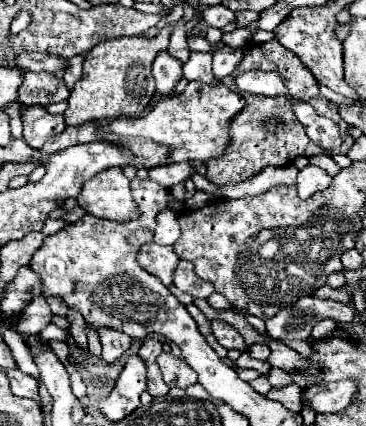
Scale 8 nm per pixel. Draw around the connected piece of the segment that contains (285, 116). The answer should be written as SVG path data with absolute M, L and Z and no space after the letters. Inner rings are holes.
M241 92L245 98L245 108L231 120L231 130L229 130L229 140L231 144L225 148L225 152L217 158L211 158L205 162L207 166L207 180L225 186L225 184L239 184L245 180L251 180L255 174L259 174L267 166L287 166L293 162L297 156L315 156L323 154L323 150L311 150L311 140L305 134L305 128L301 126L299 120L289 120L289 114L293 112L287 108L287 100L283 96L261 96L261 94L249 94ZM265 116L277 116L283 120L283 130L271 134L265 132L261 122Z

